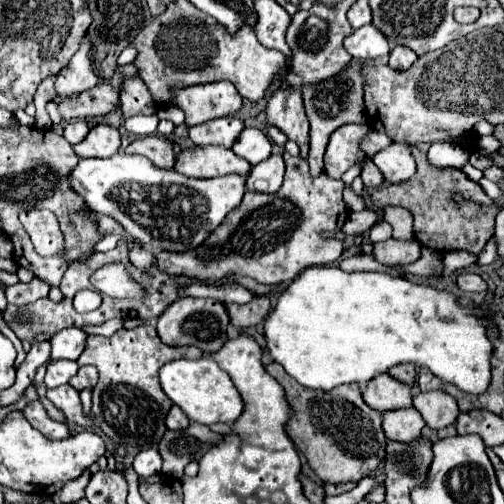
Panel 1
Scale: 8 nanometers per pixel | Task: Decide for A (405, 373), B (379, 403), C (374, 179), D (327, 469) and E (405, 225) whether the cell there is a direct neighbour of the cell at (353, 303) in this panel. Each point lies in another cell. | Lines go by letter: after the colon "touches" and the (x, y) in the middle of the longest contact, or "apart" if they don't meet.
A: touches (404, 362)
B: touches (373, 378)
C: apart
D: touches (311, 387)
E: apart

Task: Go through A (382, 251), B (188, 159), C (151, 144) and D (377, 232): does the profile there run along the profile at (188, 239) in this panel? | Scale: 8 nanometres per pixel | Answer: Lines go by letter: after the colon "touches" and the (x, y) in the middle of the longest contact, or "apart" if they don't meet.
A: apart
B: touches (208, 177)
C: touches (147, 158)
D: apart

